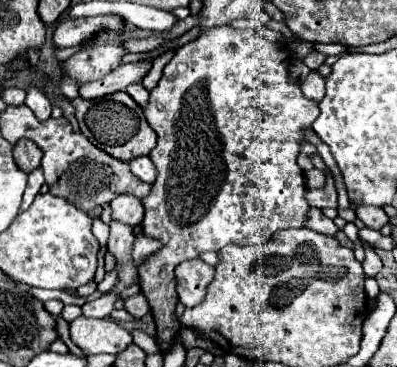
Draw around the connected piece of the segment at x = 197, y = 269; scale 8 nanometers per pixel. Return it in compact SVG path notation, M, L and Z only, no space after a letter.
M190 259L176 267L176 281L178 281L178 295L186 307L198 305L204 295L206 287L214 279L214 267L206 265L202 259Z

